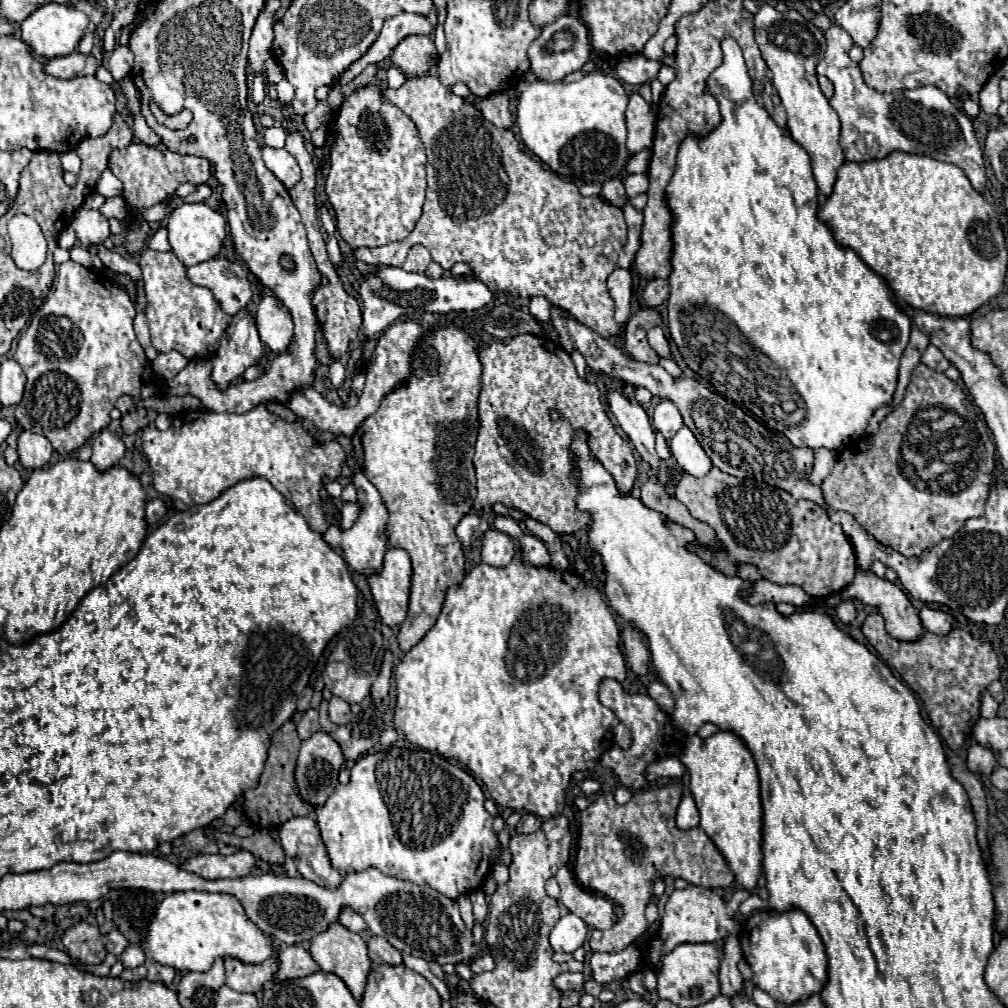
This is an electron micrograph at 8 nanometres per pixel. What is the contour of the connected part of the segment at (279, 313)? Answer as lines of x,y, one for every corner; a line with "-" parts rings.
264,297
256,311
256,325
262,343
276,355
286,353
294,337
294,323
288,309
276,297

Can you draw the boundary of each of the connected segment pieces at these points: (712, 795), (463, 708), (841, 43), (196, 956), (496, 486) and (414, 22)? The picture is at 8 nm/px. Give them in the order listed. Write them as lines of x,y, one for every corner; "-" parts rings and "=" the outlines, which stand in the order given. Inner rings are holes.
720,731
708,739
698,739
696,735
688,737
684,751
680,753
682,763
688,767
690,773
690,791
700,811
700,827
724,855
728,869
734,873
736,881
752,891
762,875
762,803
760,803
760,783
758,783
758,769
744,747
742,739
732,735
730,731
=
516,553
512,563
502,569
480,563
464,577
460,585
448,589
442,613
434,623
434,627
424,635
424,639
418,645
414,645
408,653
404,653
400,665
394,669
396,693
398,693
398,701
394,709
394,725
404,733
404,737
412,745
418,745
428,751
438,751
440,755
446,755
448,759
458,759
458,763
466,765
470,773
486,785
486,789
490,791
492,799
498,805
510,809
526,809
528,813
534,813
538,817
554,817
560,815
564,809
564,795
572,779
572,773
594,767
600,761
602,753
614,745
614,727
620,721
608,707
600,703
598,687
606,677
624,681
626,661
622,661
622,657
624,655
620,653
620,631
614,621
614,615
604,603
600,591
592,587
588,581
584,581
582,577
552,567
524,565
520,561
520,553
=
836,23
826,31
826,43
828,43
828,49
826,49
824,59
818,63
818,75
826,75
834,83
834,97
830,99
830,105
834,107
834,111
838,113
838,117
842,121
840,145
842,145
846,161
858,161
860,163
860,161
884,159
892,151
926,155
926,157
932,157
932,159
938,159
938,161
958,165
964,171
964,175
970,179
972,187
978,193
984,191
984,187
986,187
986,167
984,167
982,145
978,145
974,125
964,111
956,109
952,105
952,101
938,87
932,87
932,85
918,87
914,91
896,91
896,93
878,93
878,91
870,89
862,79
858,63
854,63
848,57
848,51
852,47
852,37
=
182,891
170,893
156,907
140,941
146,959
178,971
208,971
218,957
236,957
242,963
262,963
274,953
274,945
246,915
232,895
=
518,335
508,343
492,341
480,349
480,361
482,391
478,399
478,409
482,427
474,453
474,467
478,477
478,495
474,501
474,509
478,509
478,503
482,509
492,507
494,503
502,503
548,525
556,533
572,535
578,529
586,527
590,519
588,513
582,513
576,507
578,481
576,475
572,475
572,455
568,455
568,443
572,443
572,427
584,427
584,431
590,433
588,445
592,447
592,453
614,475
620,491
632,489
636,481
636,459
630,443
616,433
606,413
604,397
598,385
578,377
570,355
556,341
536,335
-
552,407
560,407
560,411
564,411
564,419
560,419
560,423
552,423
548,415
=
400,13
396,17
386,19
376,43
368,49
368,53
364,57
360,57
348,71
344,71
344,75
336,77
334,87
342,87
346,83
350,83
356,75
360,75
368,65
380,63
382,59
386,59
392,49
408,35
430,35
434,31
434,27
430,25
430,21
424,15
416,15
416,13

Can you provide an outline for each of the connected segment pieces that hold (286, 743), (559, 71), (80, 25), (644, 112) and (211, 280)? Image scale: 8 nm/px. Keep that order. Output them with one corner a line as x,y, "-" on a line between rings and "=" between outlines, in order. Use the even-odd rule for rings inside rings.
288,721
272,737
266,769
262,773
262,779
260,779
258,787
244,793
244,813
254,825
266,827
266,829
278,829
282,823
286,823
292,817
298,817
298,815
304,817
304,815
312,813
312,807
308,807
300,799
300,795
296,795
294,767
296,767
298,749
300,749
300,739
296,735
296,725
292,721
=
562,15
554,23
546,25
542,29
540,37
532,43
532,47
528,51
528,57
532,63
530,69
542,81
560,81
568,73
580,71
588,63
590,55
592,55
592,47
590,47
590,39
588,39
588,29
576,15
=
46,3
20,23
20,35
32,47
34,53
52,59
52,57
70,55
72,51
76,51
78,41
86,33
86,27
88,27
88,17
84,13
78,13
72,5
=
632,93
628,109
626,109
628,151
630,153
638,153
644,147
652,147
654,121
656,121
656,115
654,115
652,107
638,93
=
214,257
194,267
186,267
186,273
194,285
208,287
228,315
236,315
252,297
246,269
228,259

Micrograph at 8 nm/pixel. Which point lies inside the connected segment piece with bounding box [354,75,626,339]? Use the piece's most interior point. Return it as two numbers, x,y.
525,231

